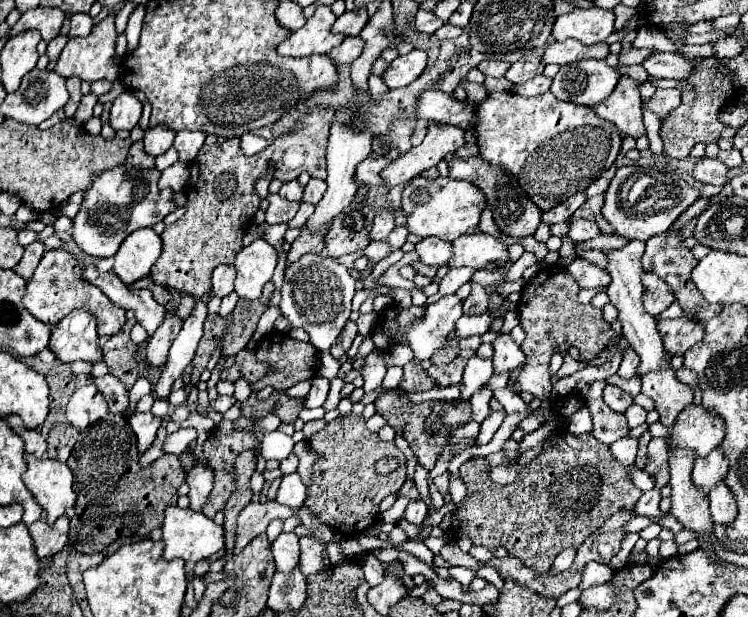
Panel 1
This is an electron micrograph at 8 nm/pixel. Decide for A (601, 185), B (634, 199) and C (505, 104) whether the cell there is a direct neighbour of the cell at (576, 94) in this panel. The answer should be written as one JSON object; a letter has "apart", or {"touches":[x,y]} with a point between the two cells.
{"A":"apart","B":"apart","C":{"touches":[568,101]}}

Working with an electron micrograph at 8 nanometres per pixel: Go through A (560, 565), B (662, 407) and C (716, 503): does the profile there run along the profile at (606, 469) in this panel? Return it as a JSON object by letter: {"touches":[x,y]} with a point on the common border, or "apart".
{"A":{"touches":[560,552]},"B":"apart","C":"apart"}

